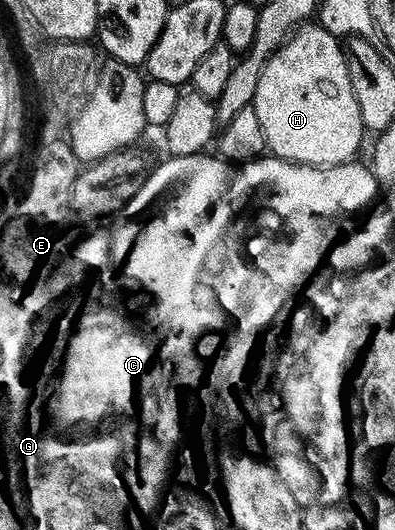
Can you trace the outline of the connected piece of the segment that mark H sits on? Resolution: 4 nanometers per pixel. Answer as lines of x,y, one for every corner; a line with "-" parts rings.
319,24
299,25
297,29
291,33
290,37
270,55
270,58
267,59
264,68
260,72
260,84
256,84
256,96
254,97
252,105
256,112
256,117
260,122
260,128
263,130
265,149
269,151
273,157
283,158
289,162
308,164
309,166
335,166
341,162
351,161
351,159
357,155
354,153
362,146
364,131
362,129
362,121
360,120
360,108
357,107
356,96
352,92
352,80
348,80
348,64
344,60
342,42

